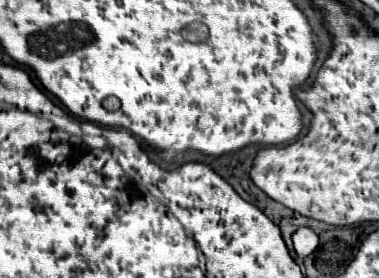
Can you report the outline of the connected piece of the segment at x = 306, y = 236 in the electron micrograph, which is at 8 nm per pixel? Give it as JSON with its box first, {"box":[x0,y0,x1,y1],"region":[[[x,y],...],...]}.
{"box":[293,227,319,257],"region":[[[301,227],[293,233],[293,247],[299,257],[307,257],[317,249],[317,245],[319,245],[319,237],[309,227]]]}

